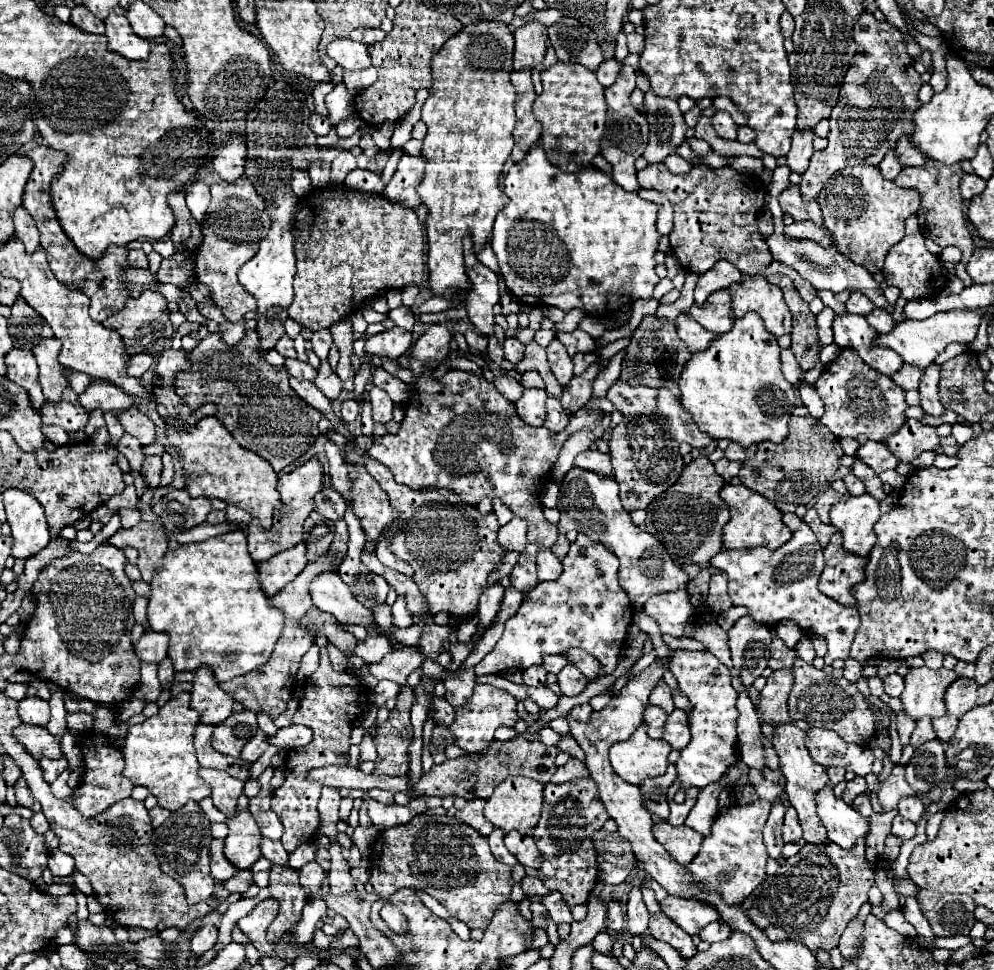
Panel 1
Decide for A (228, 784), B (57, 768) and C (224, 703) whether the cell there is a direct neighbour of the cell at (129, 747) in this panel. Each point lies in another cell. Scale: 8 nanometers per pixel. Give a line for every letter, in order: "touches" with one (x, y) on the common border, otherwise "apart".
A: touches (205, 781)
B: apart
C: touches (194, 708)

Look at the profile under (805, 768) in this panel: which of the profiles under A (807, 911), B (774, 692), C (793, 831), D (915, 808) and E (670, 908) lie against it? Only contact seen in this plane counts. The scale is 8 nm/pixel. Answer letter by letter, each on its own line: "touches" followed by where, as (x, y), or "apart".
A: touches (815, 843)
B: touches (782, 723)
C: touches (798, 821)
D: apart
E: apart

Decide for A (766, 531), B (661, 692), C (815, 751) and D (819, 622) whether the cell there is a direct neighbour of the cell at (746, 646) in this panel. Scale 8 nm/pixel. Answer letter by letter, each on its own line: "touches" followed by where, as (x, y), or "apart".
A: apart
B: apart
C: apart
D: touches (758, 621)

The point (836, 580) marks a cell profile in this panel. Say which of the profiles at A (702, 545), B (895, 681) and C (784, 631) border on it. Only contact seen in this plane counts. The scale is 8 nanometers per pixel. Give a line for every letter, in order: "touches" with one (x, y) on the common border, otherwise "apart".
A: apart
B: apart
C: apart

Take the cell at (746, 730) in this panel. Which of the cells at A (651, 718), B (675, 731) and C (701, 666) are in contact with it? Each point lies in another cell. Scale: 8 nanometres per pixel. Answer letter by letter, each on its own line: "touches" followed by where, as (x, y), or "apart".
A: apart
B: apart
C: touches (736, 727)

